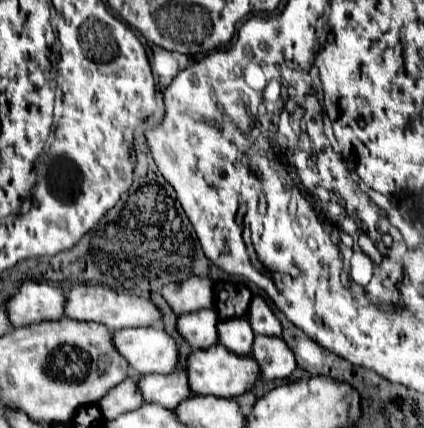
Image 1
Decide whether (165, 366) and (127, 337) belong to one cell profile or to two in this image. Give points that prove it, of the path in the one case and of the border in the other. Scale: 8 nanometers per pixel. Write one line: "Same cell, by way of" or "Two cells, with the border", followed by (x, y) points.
Same cell, by way of (148, 347)

